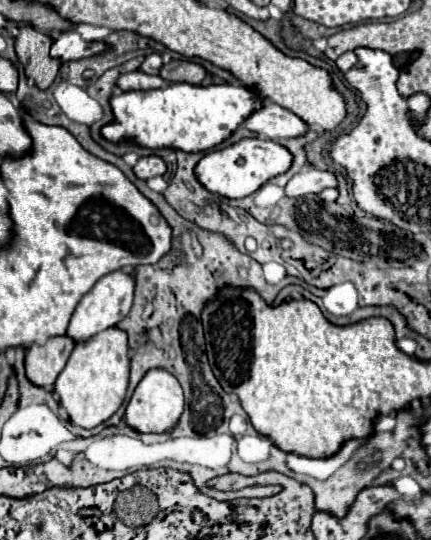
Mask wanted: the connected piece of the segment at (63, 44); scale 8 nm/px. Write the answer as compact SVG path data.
M64 31L60 33L50 47L50 55L58 61L72 61L72 59L84 59L102 53L108 49L108 45L100 41L84 41L76 31Z

